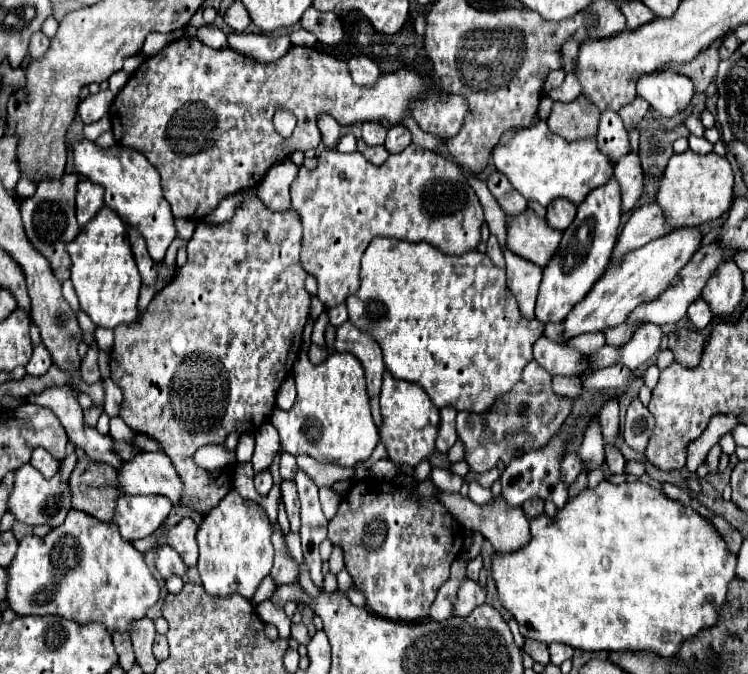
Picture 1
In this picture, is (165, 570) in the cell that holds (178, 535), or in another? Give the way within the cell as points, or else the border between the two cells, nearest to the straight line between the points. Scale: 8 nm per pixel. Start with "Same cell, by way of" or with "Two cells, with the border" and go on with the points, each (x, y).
Two cells, with the border (165, 544), (170, 545), (172, 549), (178, 552), (182, 561), (184, 561), (184, 565), (188, 568)

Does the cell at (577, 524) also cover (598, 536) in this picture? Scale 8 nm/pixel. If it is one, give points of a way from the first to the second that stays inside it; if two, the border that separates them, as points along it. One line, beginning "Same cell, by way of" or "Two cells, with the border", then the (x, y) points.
Same cell, by way of (588, 529)

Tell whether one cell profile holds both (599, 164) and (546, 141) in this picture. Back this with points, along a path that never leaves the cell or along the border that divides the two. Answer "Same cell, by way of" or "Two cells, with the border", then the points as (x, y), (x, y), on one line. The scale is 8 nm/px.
Same cell, by way of (598, 158), (559, 158)

